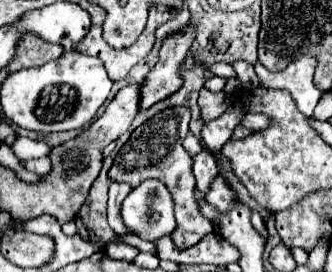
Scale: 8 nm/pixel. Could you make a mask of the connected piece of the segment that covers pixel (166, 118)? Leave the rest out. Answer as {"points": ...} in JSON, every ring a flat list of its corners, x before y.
{"points":[[177,105,177,107,167,107,165,111,151,117,151,121,145,121,143,125,139,125,131,133,125,147,117,153,115,163,109,171,111,179,127,181,131,187,151,177,167,181,167,189,171,191,173,201,175,201,177,227,175,227,175,233,171,233,171,239,177,245,177,249,187,249,187,247,197,245,207,235,207,231,211,231,211,221,199,213,197,201,193,197,193,191,195,191,195,181,193,181,193,171,191,171,193,159,187,155,187,151,181,145,189,131,189,117,191,117,189,107]]}

